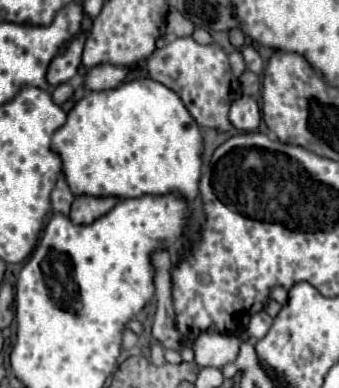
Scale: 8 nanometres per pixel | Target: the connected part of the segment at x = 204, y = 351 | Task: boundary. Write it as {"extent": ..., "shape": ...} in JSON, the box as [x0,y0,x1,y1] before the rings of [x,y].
{"extent":[192,331,240,367],"shape":[[[206,331],[196,337],[192,351],[200,367],[224,367],[238,357],[240,341],[234,335]]]}

